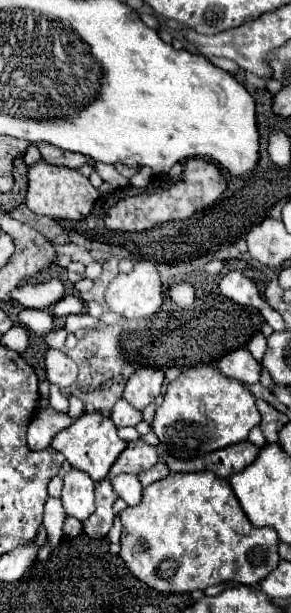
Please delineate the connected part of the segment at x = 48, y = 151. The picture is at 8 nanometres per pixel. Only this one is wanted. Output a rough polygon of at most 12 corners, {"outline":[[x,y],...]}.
{"outline":[[36,144],[42,160],[54,166],[80,168],[88,162],[52,144]]}

